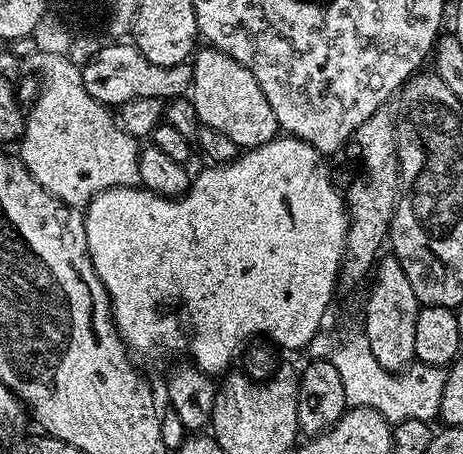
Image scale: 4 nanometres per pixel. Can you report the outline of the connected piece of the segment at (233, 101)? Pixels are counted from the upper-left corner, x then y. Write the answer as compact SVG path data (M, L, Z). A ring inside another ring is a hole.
M206 46L203 49L203 52L199 51L192 60L192 103L199 121L205 127L232 138L232 142L236 142L242 150L259 148L261 144L275 139L280 129L276 122L276 114L272 114L272 106L268 106L268 98L264 98L264 90L260 90L260 82L256 82L252 73L244 66L240 66L236 58L219 52L213 46Z

